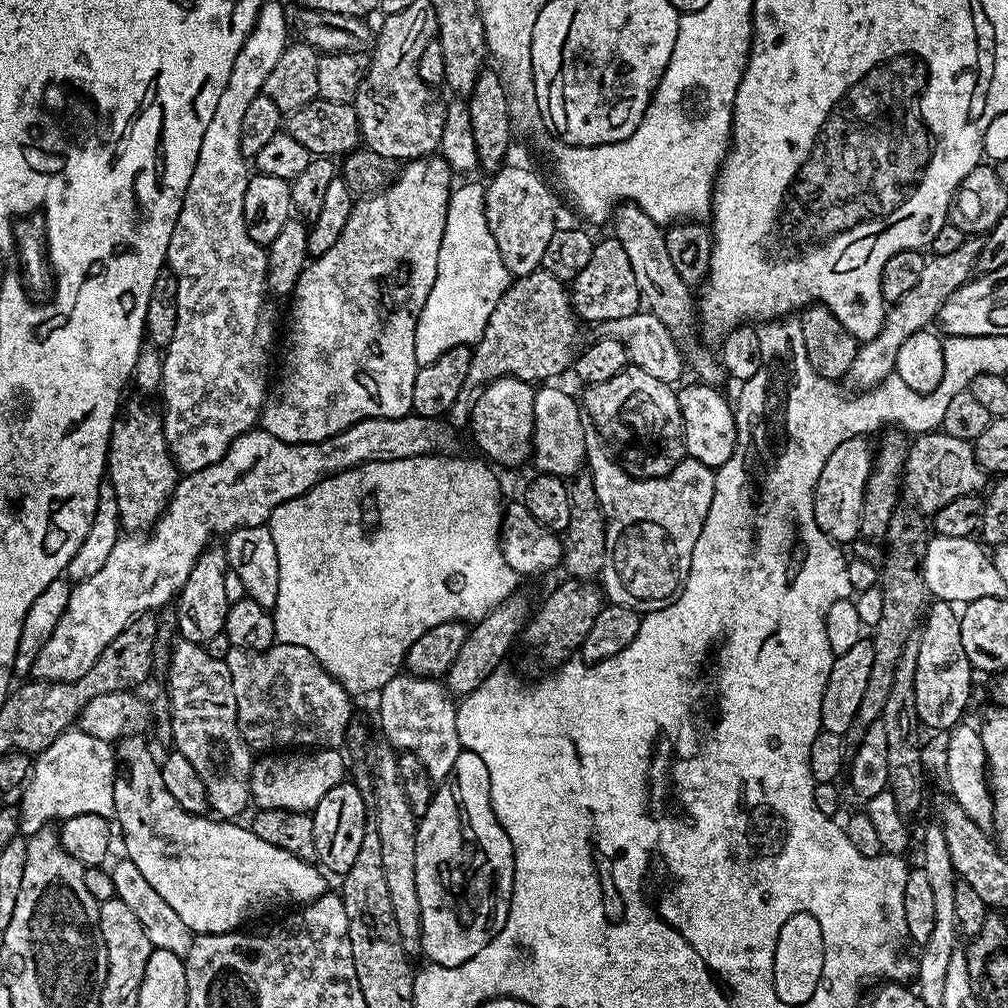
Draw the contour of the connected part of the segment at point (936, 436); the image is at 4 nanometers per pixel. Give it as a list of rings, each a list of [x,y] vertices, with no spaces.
[[[937,430],[917,435],[911,441],[908,456],[905,458],[902,488],[905,493],[908,491],[907,499],[921,512],[935,514],[952,499],[983,493],[984,479],[986,473],[976,461],[973,441],[950,438],[950,434]]]

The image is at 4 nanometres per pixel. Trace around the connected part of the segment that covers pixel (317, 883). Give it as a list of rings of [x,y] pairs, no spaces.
[[[133,734],[131,736],[123,737],[115,745],[114,751],[116,753],[116,759],[119,764],[119,772],[118,772],[118,779],[116,785],[114,786],[114,806],[116,807],[116,815],[114,817],[115,823],[118,825],[120,823],[120,828],[124,831],[124,848],[126,851],[127,859],[132,860],[134,862],[134,866],[138,866],[138,870],[142,870],[143,876],[146,878],[146,882],[150,882],[150,886],[154,886],[154,890],[158,890],[158,894],[162,894],[162,898],[166,898],[166,902],[171,908],[174,909],[174,914],[178,914],[178,918],[182,918],[182,922],[186,922],[186,926],[191,930],[193,934],[222,934],[223,932],[235,932],[237,930],[243,929],[245,927],[244,924],[247,920],[252,920],[255,916],[260,916],[263,912],[268,912],[271,908],[280,908],[283,904],[292,904],[288,906],[303,906],[309,904],[312,900],[317,900],[318,897],[325,895],[329,891],[328,884],[324,881],[325,873],[321,871],[319,867],[315,863],[309,862],[307,860],[300,860],[294,854],[290,854],[286,850],[282,850],[278,846],[270,846],[270,842],[262,842],[262,838],[258,838],[258,834],[254,834],[251,830],[251,827],[245,826],[244,828],[240,825],[240,822],[221,822],[219,819],[211,818],[212,820],[207,820],[209,817],[204,814],[197,814],[194,812],[187,812],[186,810],[182,810],[182,806],[178,806],[178,802],[174,802],[174,797],[170,794],[170,790],[166,790],[166,786],[162,783],[162,774],[160,773],[160,766],[157,760],[157,757],[152,757],[152,752],[148,749],[148,744],[144,741],[145,737],[140,734]]]

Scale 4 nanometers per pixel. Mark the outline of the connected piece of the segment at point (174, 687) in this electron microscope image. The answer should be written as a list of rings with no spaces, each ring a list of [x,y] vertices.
[[[177,639],[166,657],[166,663],[168,663],[166,699],[168,711],[172,713],[171,743],[175,751],[184,755],[186,762],[190,762],[190,766],[194,766],[198,778],[202,778],[206,786],[209,809],[220,818],[240,818],[244,807],[249,807],[252,799],[250,774],[254,763],[254,752],[240,733],[234,698],[234,682],[230,678],[227,659],[214,658],[203,644]]]

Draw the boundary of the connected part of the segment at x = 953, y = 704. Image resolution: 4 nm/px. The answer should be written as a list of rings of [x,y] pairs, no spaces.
[[[937,599],[932,609],[929,607],[926,612],[928,614],[928,625],[925,626],[924,632],[919,633],[920,645],[918,646],[918,658],[916,659],[916,669],[914,670],[914,702],[916,703],[916,718],[920,721],[925,729],[928,728],[944,728],[943,730],[951,730],[965,719],[964,711],[968,708],[968,699],[972,696],[972,676],[974,677],[974,669],[970,661],[966,658],[966,650],[962,650],[962,634],[960,633],[960,617],[957,609],[951,603]]]

